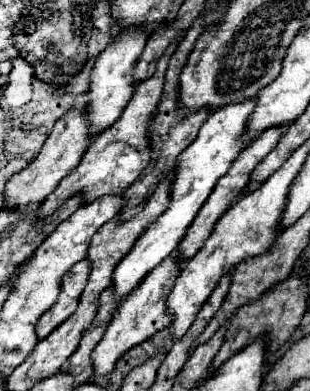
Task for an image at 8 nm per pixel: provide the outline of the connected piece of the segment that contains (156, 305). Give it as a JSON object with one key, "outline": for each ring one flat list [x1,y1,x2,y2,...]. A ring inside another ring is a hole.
{"outline":[[169,255,167,259,163,259,163,263,159,267,155,267,155,271,151,271,151,275,147,275,147,279,143,279,143,283,131,293,131,299,125,299,117,307,117,311,113,313,113,319,109,321,109,327,107,327,103,339,93,349,93,355,91,355,95,375,109,375,115,369,117,361,129,349,149,341,155,333,159,333,171,325,171,317,167,315,165,301,167,301,167,295,175,283,177,275,179,275,179,257]]}

